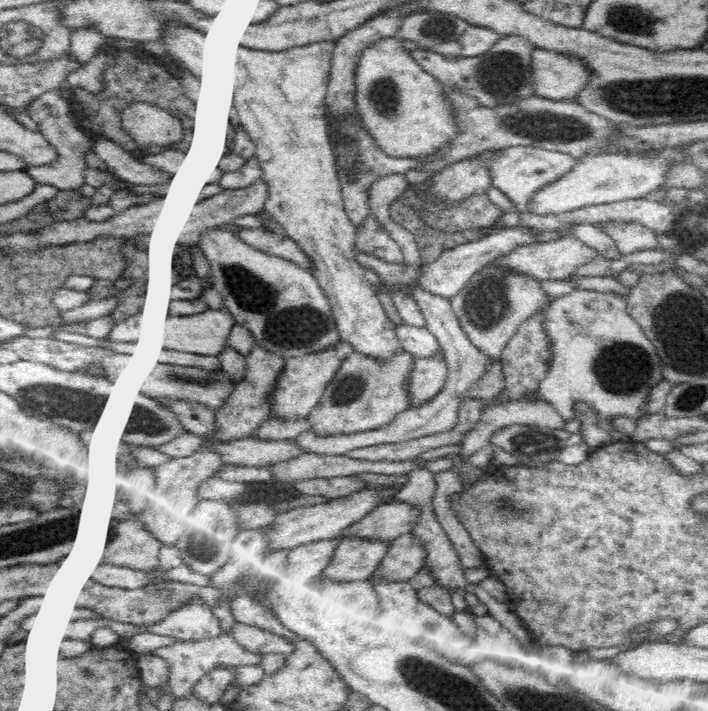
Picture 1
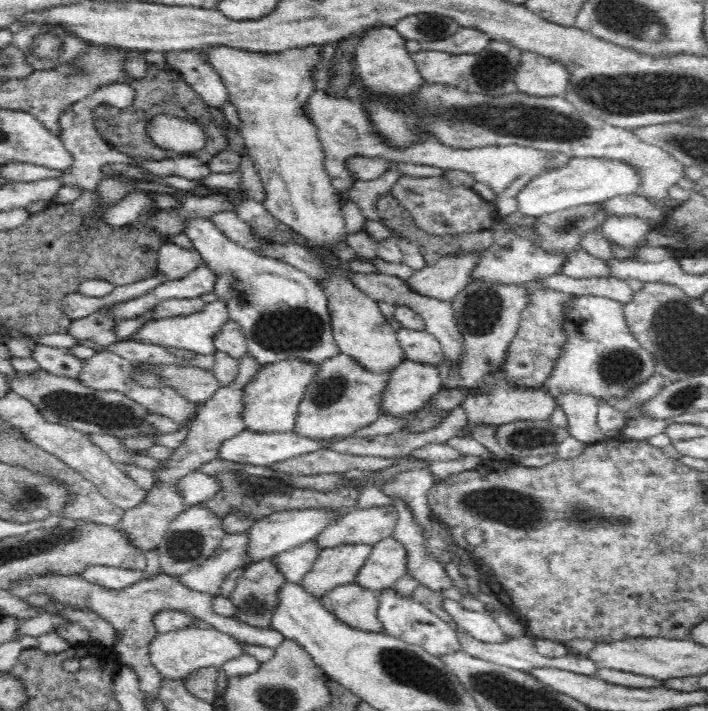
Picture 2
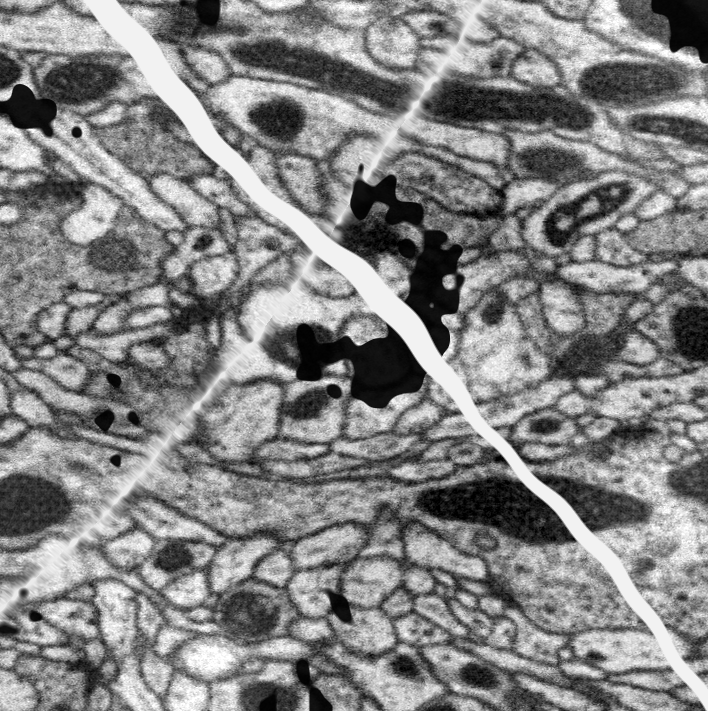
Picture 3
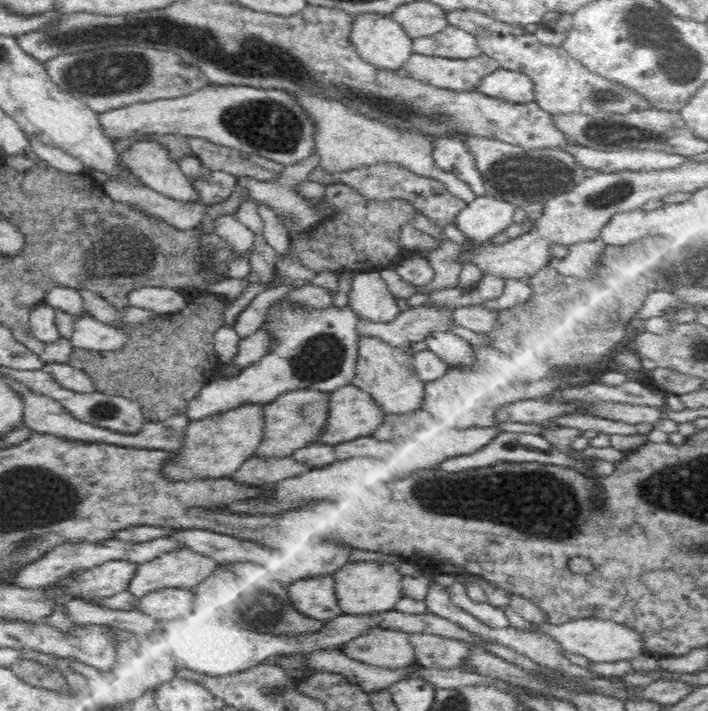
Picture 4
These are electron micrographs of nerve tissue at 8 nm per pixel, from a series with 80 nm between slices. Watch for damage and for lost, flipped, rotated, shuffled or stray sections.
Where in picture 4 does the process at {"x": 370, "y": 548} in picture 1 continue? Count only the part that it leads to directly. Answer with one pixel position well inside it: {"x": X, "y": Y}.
{"x": 317, "y": 598}

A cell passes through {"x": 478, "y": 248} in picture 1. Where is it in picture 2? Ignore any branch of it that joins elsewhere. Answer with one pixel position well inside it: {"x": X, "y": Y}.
{"x": 445, "y": 280}

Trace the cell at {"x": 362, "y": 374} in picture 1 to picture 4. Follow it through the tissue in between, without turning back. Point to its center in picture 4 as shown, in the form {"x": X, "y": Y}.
{"x": 298, "y": 419}

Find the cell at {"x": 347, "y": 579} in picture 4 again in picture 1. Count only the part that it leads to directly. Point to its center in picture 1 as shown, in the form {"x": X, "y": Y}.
{"x": 406, "y": 556}

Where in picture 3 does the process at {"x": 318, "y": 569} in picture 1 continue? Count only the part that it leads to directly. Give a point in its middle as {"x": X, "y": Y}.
{"x": 276, "y": 569}

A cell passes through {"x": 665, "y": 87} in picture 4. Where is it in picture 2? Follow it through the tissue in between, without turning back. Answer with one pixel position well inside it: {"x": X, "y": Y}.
{"x": 652, "y": 17}

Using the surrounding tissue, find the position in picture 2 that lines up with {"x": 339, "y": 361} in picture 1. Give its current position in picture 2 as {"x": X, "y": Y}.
{"x": 329, "y": 358}

